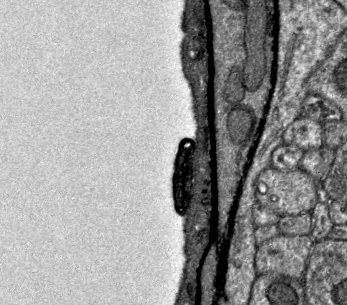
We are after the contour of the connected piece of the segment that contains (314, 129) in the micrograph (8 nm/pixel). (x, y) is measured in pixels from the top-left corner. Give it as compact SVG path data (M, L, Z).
M300 116L284 131L283 142L297 146L303 151L324 146L323 124L308 117Z

